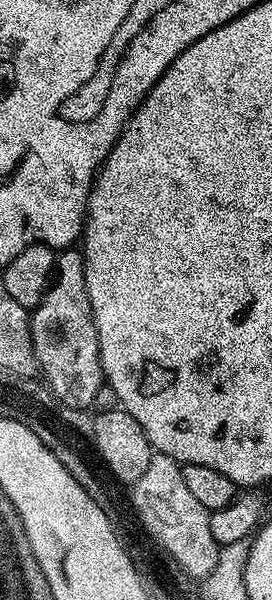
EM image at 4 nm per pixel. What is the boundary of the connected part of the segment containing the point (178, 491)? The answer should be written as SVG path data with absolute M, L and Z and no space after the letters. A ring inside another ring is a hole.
M152 453L149 468L145 468L141 480L137 480L130 490L129 502L143 511L147 526L190 570L190 579L200 580L208 576L217 565L220 546L217 540L213 540L213 532L209 528L209 511L203 507L201 500L189 493L189 487L185 485L183 466L169 456Z

